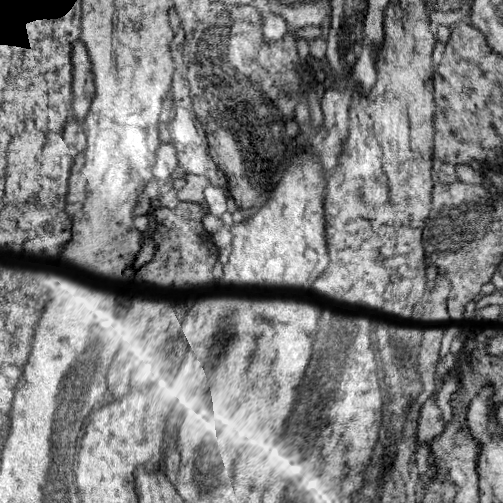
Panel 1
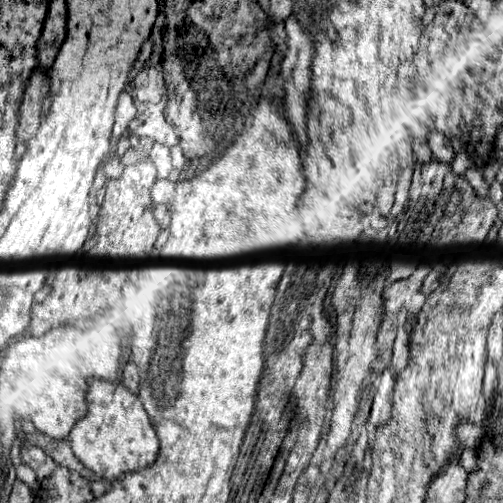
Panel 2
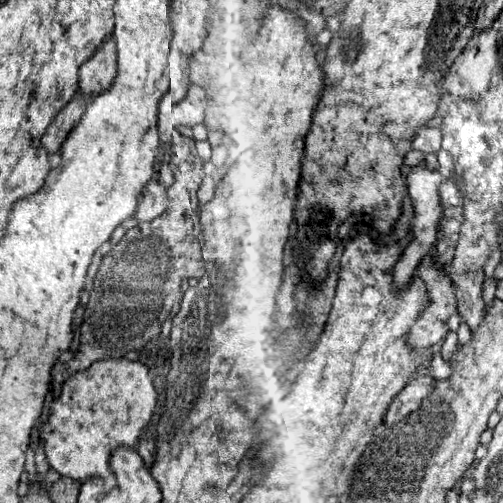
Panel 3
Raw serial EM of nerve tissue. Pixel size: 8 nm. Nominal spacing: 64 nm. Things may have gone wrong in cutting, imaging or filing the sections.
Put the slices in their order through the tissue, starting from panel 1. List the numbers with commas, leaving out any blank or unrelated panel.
1, 2, 3

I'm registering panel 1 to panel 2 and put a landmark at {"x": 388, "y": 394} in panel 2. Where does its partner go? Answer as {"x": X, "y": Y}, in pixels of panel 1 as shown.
{"x": 438, "y": 409}

